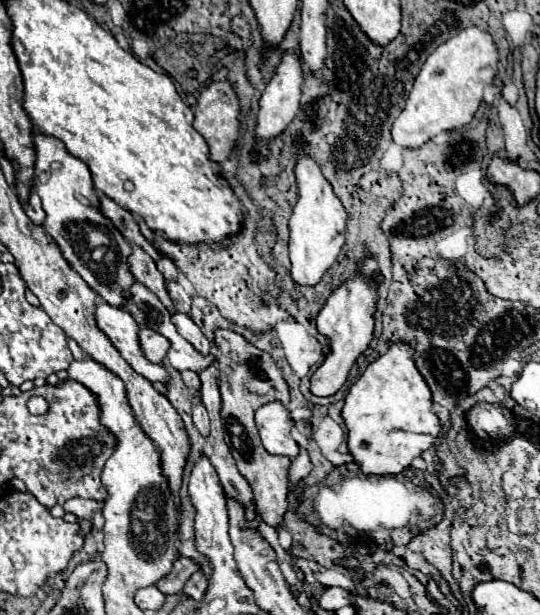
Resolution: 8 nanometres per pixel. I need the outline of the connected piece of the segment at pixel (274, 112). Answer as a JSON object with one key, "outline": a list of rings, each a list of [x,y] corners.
{"outline":[[[285,50],[283,56],[281,56],[281,62],[271,78],[271,82],[267,84],[261,100],[259,100],[259,112],[257,112],[257,128],[255,128],[255,134],[257,134],[257,140],[259,140],[259,154],[263,156],[267,152],[267,144],[273,136],[281,134],[287,124],[293,120],[293,116],[297,114],[299,110],[299,98],[301,98],[301,84],[303,84],[303,64],[301,64],[301,58],[299,54],[295,54],[293,50]]]}

